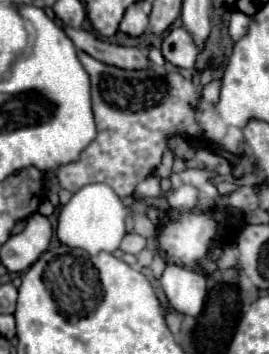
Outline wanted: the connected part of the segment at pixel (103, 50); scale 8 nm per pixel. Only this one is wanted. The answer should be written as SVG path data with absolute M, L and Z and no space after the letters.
M66 26L64 32L74 42L74 46L78 50L90 54L92 58L96 58L104 64L124 68L124 70L146 70L146 68L152 66L150 60L148 60L146 50L108 44L108 42L100 40L98 36L86 32L86 30L76 30L76 28L70 28L70 26Z

